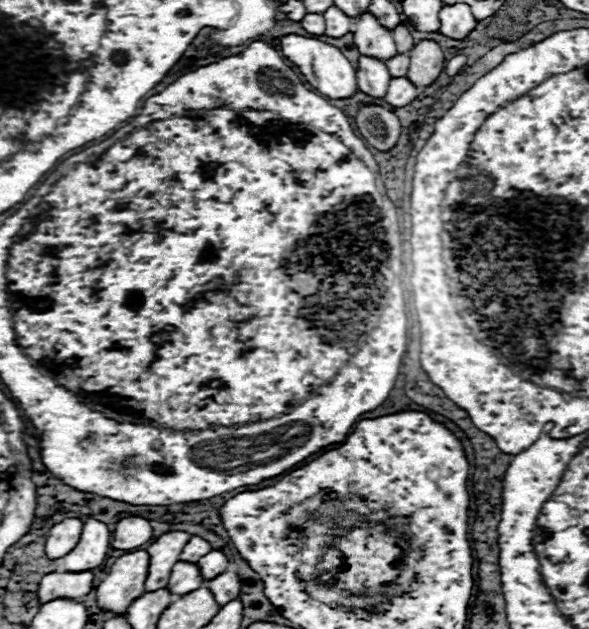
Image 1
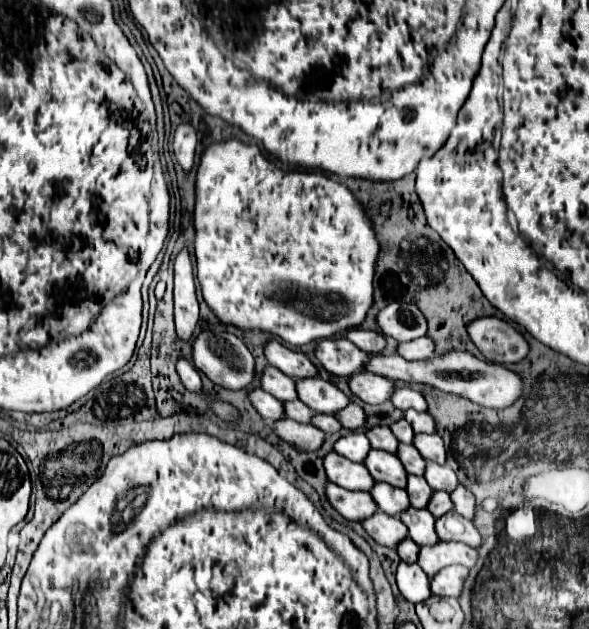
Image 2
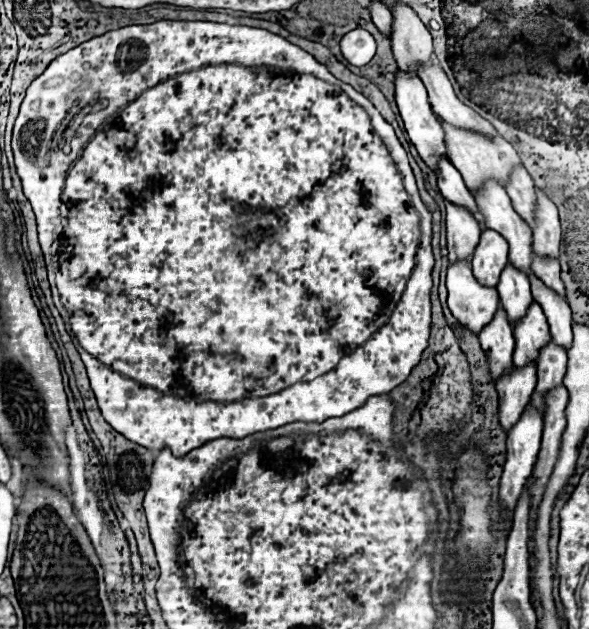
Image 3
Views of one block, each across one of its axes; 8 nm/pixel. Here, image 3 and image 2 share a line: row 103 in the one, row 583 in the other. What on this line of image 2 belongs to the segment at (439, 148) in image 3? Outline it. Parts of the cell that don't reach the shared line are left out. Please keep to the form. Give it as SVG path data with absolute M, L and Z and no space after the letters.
M400 562L398 572L396 572L396 584L398 584L400 594L414 604L422 602L430 596L428 576L424 574L424 570L418 564Z

